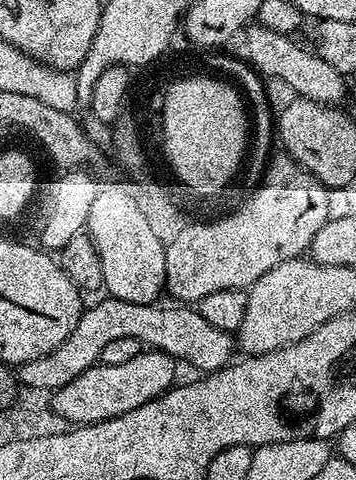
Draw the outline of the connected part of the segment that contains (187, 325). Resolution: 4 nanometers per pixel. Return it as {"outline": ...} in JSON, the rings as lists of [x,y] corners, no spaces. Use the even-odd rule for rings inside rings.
{"outline":[[[112,298],[104,299],[99,301],[98,304],[91,305],[90,308],[88,305],[82,311],[75,330],[71,330],[71,334],[67,334],[65,341],[59,346],[55,346],[55,350],[51,350],[51,354],[43,354],[43,358],[31,358],[31,362],[23,362],[16,365],[16,383],[20,387],[22,384],[23,387],[30,388],[33,392],[55,393],[63,386],[67,386],[67,382],[75,382],[75,378],[79,378],[79,374],[83,374],[83,370],[87,370],[98,363],[105,347],[119,338],[135,338],[146,349],[165,352],[182,365],[190,364],[191,367],[198,368],[198,373],[201,374],[217,372],[234,359],[234,337],[230,333],[219,330],[217,326],[211,326],[196,307],[173,306],[177,308],[160,308],[160,303],[157,302],[136,304],[135,302],[123,302]]]}

